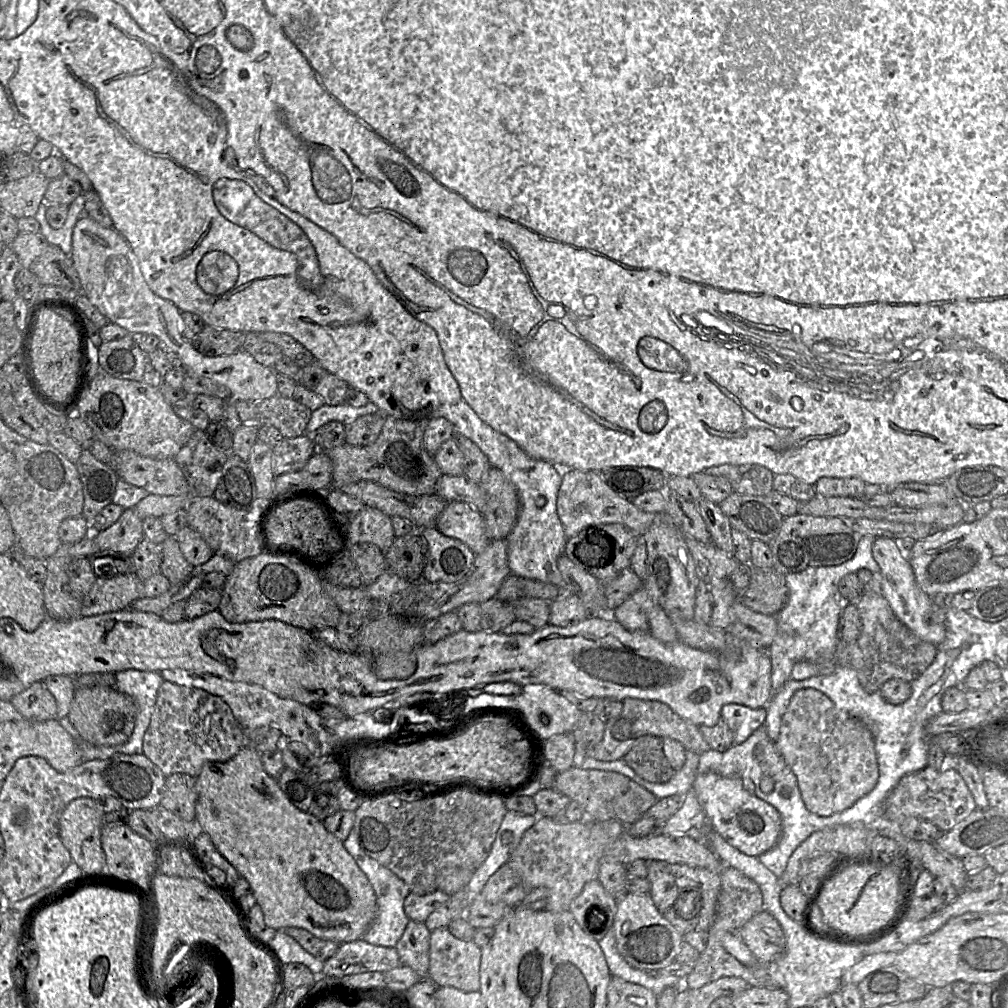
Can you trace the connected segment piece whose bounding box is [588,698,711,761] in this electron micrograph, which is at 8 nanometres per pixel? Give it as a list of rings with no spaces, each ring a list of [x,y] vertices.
[[[626,698],[623,700],[621,713],[605,722],[602,740],[588,752],[588,757],[600,761],[623,759],[632,745],[643,736],[652,735],[660,738],[672,738],[679,741],[686,751],[703,754],[710,750],[703,738],[699,726],[689,722],[675,713],[667,704],[657,700]]]

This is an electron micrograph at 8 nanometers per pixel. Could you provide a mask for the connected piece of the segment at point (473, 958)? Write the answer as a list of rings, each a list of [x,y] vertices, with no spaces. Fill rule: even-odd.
[[[437,928],[431,931],[428,979],[437,987],[454,987],[463,992],[479,991],[480,961],[481,948],[472,941],[455,938],[447,928]]]

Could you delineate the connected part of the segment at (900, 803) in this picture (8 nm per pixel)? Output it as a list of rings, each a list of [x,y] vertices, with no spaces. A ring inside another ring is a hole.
[[[930,766],[903,776],[884,802],[884,817],[902,822],[908,817],[925,819],[947,832],[966,819],[977,805],[962,776],[953,768],[936,770]]]

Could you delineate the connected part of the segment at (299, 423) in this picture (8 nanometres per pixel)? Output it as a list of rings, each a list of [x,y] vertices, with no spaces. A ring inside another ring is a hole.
[[[273,396],[255,403],[258,423],[279,430],[284,438],[305,434],[312,411],[293,398]]]

